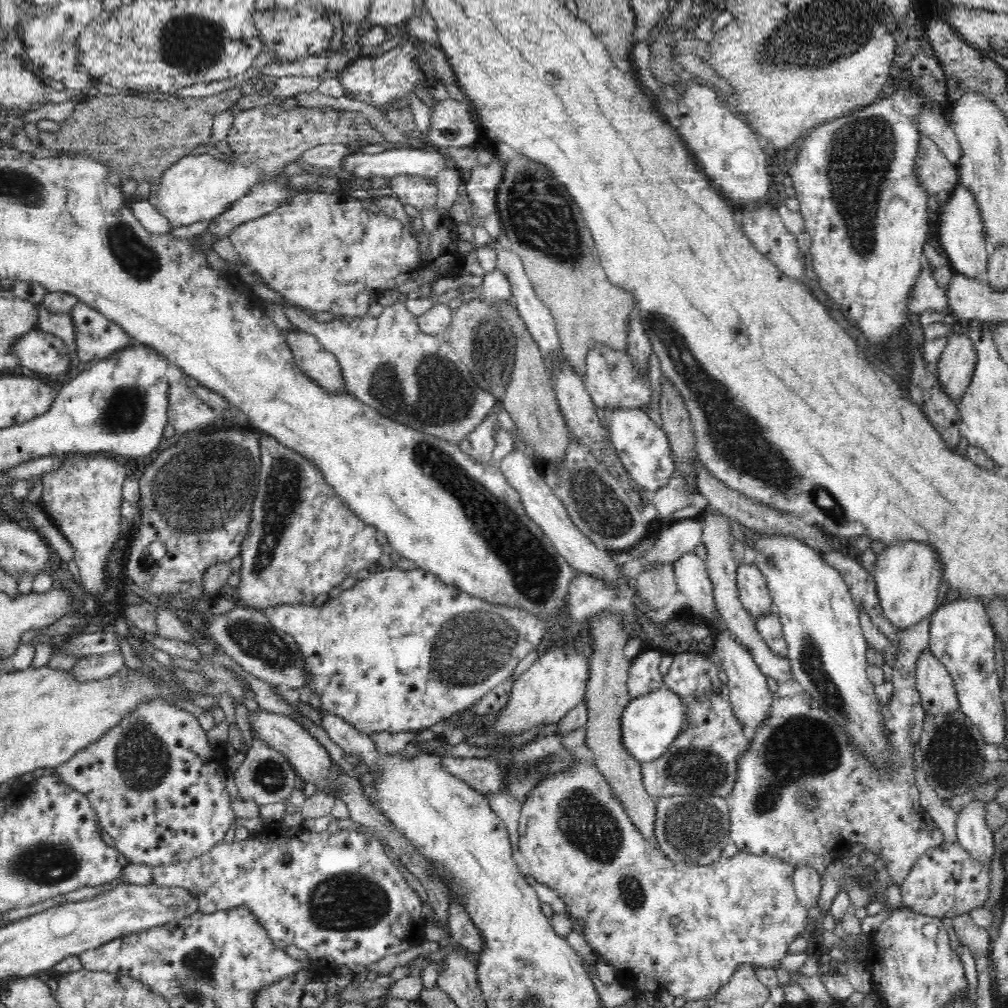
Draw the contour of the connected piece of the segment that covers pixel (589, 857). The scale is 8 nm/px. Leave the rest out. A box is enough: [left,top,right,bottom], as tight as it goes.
[518,756,809,1001]

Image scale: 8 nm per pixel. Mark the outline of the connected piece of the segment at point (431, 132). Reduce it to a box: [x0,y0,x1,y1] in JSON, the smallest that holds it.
[426,98,480,148]

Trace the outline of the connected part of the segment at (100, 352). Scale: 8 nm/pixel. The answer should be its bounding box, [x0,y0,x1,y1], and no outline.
[70,302,135,367]

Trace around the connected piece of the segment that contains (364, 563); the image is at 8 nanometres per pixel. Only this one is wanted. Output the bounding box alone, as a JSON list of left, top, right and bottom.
[236,435,383,611]

